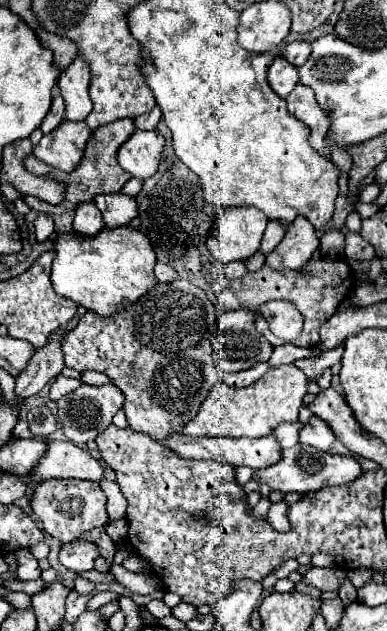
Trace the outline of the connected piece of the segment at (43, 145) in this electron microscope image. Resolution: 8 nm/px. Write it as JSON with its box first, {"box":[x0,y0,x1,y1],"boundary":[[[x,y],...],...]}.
{"box":[34,121,92,173],"boundary":[[[62,121],[60,127],[42,137],[42,141],[34,147],[34,155],[54,169],[72,173],[84,157],[90,133],[92,131],[84,121]]]}

